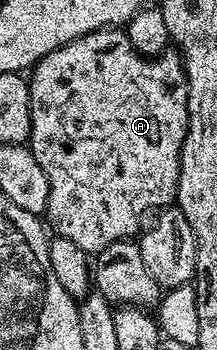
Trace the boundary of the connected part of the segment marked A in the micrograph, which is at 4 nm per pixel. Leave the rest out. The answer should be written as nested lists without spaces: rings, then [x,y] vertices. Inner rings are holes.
[[[113,27],[107,29],[96,29],[94,33],[88,33],[79,39],[75,39],[71,43],[67,43],[63,47],[59,47],[55,51],[51,51],[42,59],[42,61],[38,61],[37,64],[33,66],[31,72],[28,74],[27,80],[29,82],[29,106],[31,107],[31,131],[29,132],[29,140],[27,144],[30,151],[32,151],[35,155],[35,159],[39,162],[39,167],[43,167],[43,175],[47,175],[47,183],[49,184],[49,202],[45,208],[45,213],[47,214],[48,228],[52,230],[56,236],[62,237],[63,239],[71,239],[71,243],[79,243],[79,247],[83,247],[83,251],[85,253],[96,255],[100,253],[102,249],[106,249],[111,243],[136,238],[138,234],[142,232],[143,224],[141,225],[141,220],[144,219],[145,213],[150,212],[149,214],[152,214],[154,211],[160,211],[166,207],[172,206],[174,202],[176,202],[179,171],[181,170],[181,148],[185,142],[187,127],[189,126],[189,111],[187,105],[187,95],[189,92],[187,91],[187,83],[185,82],[185,67],[180,52],[166,51],[162,53],[160,57],[150,59],[148,57],[143,57],[141,54],[134,51],[133,44],[129,42],[124,32],[118,31]]]

